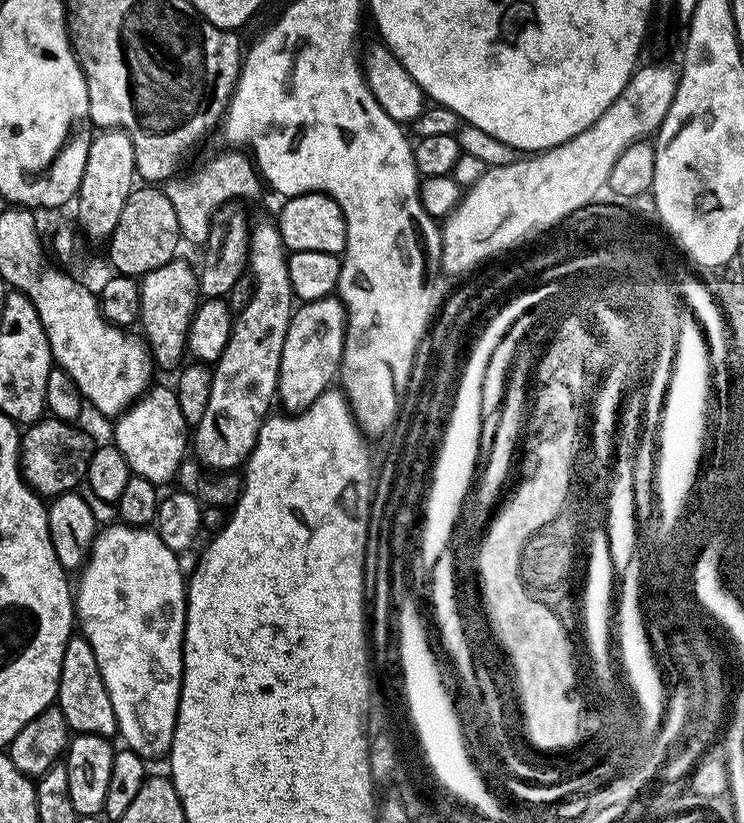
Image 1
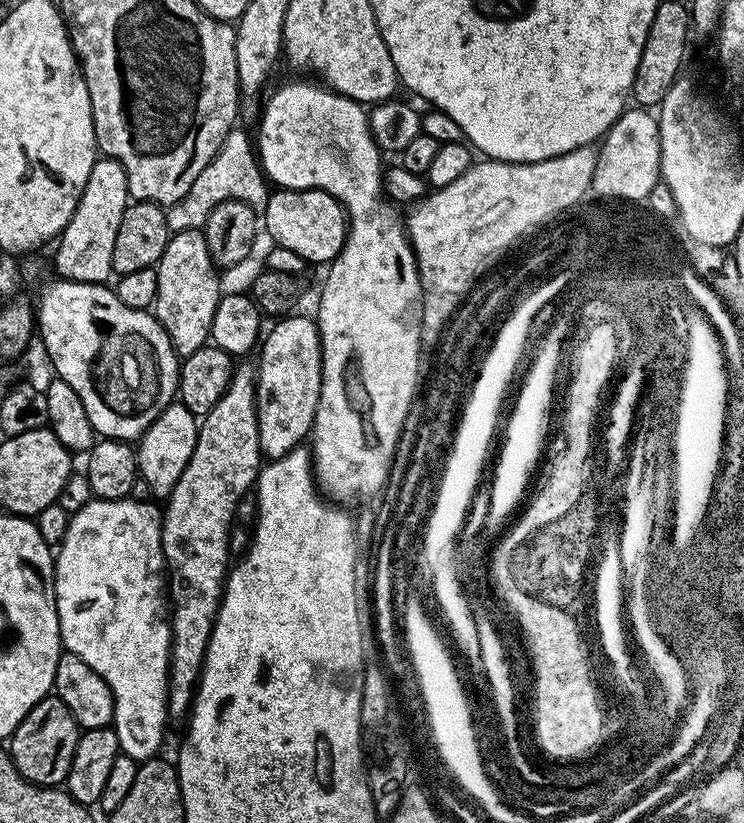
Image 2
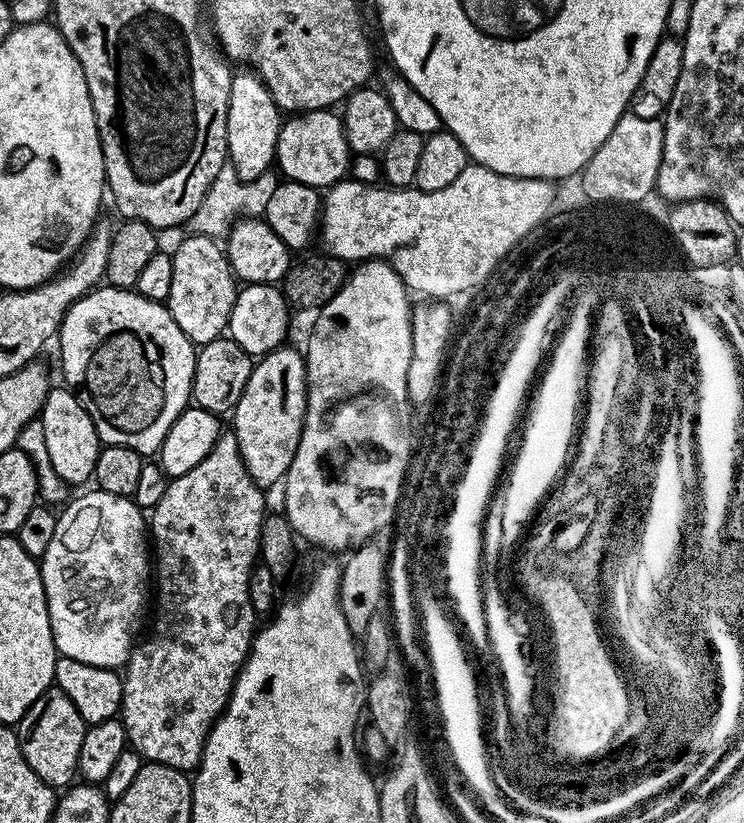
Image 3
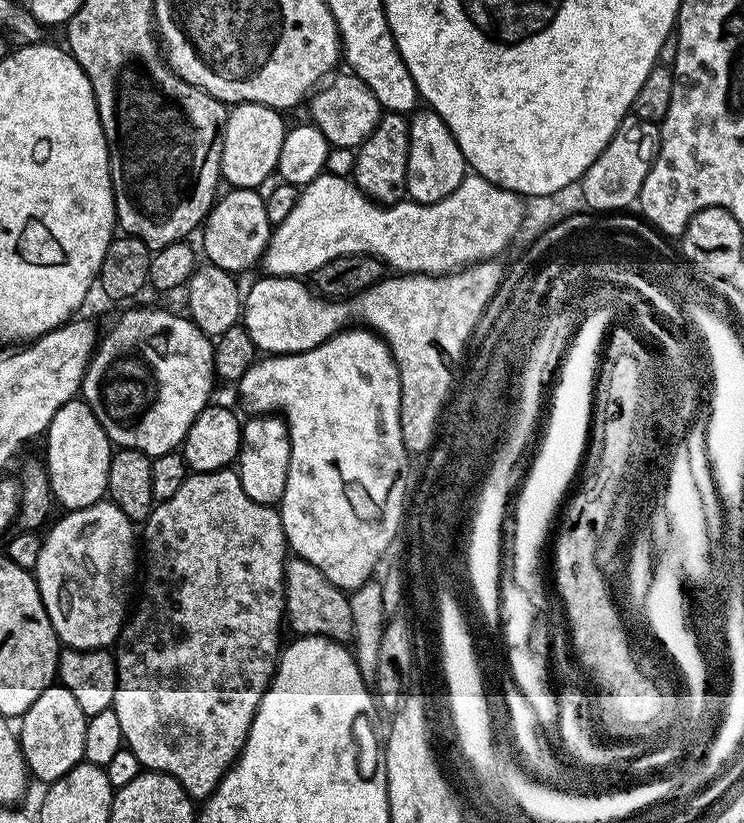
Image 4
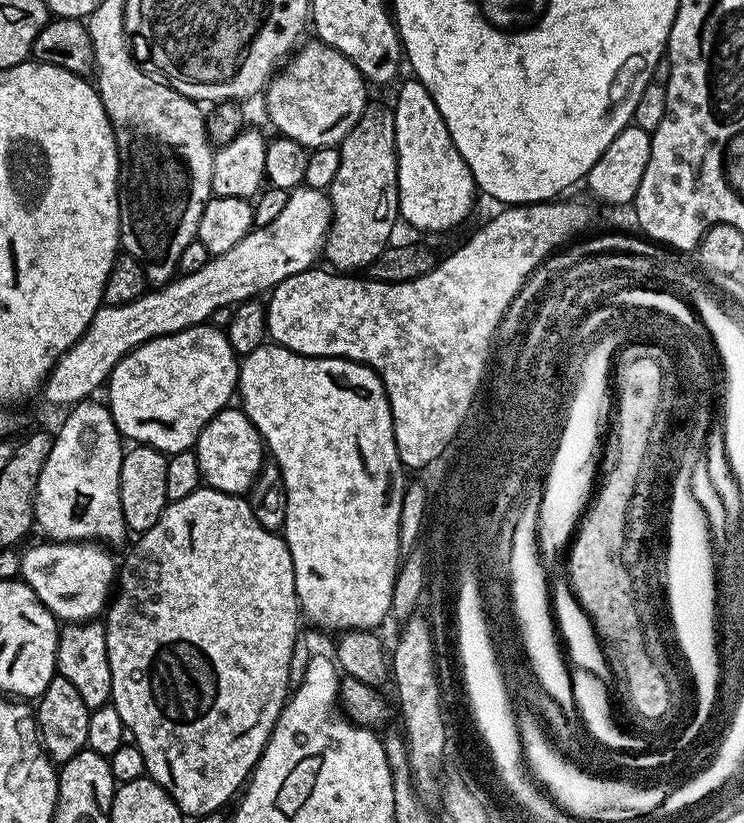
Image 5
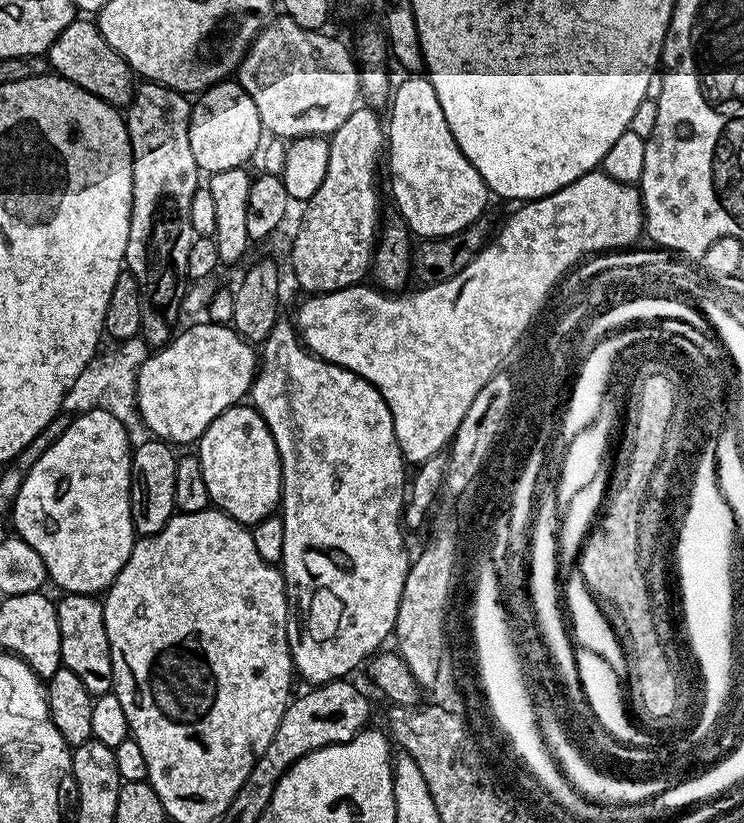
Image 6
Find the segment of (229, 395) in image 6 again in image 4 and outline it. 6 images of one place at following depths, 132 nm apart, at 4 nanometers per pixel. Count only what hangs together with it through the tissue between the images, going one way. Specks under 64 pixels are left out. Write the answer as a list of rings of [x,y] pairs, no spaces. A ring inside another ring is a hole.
[[[132,308],[129,312],[124,312],[108,328],[108,333],[99,337],[96,345],[96,351],[92,354],[92,361],[88,363],[88,369],[84,375],[84,381],[80,384],[82,399],[88,403],[90,410],[98,418],[98,422],[106,430],[109,440],[113,445],[122,448],[133,448],[139,452],[145,452],[147,456],[161,456],[167,452],[177,451],[183,445],[186,434],[190,426],[194,426],[194,418],[202,414],[204,408],[209,407],[212,396],[212,383],[217,383],[216,363],[214,362],[214,350],[212,349],[213,341],[193,320],[188,319],[187,315],[180,314],[175,316],[172,312],[167,312],[164,308]]]

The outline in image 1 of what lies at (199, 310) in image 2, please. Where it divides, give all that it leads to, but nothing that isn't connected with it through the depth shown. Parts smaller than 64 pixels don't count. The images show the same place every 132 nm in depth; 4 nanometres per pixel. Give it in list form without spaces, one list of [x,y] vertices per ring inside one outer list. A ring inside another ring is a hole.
[[[183,258],[166,262],[166,266],[158,266],[158,270],[150,270],[150,274],[139,277],[138,324],[139,327],[144,327],[142,336],[148,345],[152,363],[157,369],[176,370],[185,363],[188,352],[188,331],[198,303],[197,277],[197,269],[195,267],[192,269]]]

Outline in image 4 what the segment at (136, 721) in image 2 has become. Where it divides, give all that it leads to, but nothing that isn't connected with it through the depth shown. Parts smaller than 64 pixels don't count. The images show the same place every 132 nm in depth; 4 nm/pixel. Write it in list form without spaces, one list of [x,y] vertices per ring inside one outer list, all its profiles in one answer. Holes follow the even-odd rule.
[[[107,498],[94,506],[65,511],[63,515],[56,525],[47,529],[48,536],[46,532],[43,537],[42,554],[38,554],[34,569],[36,585],[61,645],[107,649],[120,639],[120,630],[130,608],[128,587],[132,584],[132,575],[138,572],[138,532],[132,529],[134,521],[126,518],[126,514]]]

